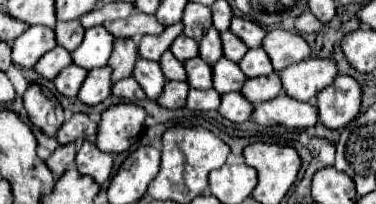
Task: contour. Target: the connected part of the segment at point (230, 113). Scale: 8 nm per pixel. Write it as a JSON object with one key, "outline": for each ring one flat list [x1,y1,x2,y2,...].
{"outline":[[230,93,230,95,222,95,222,103,218,111,222,113,222,117,234,123,244,123,252,117,254,105,242,93]]}

